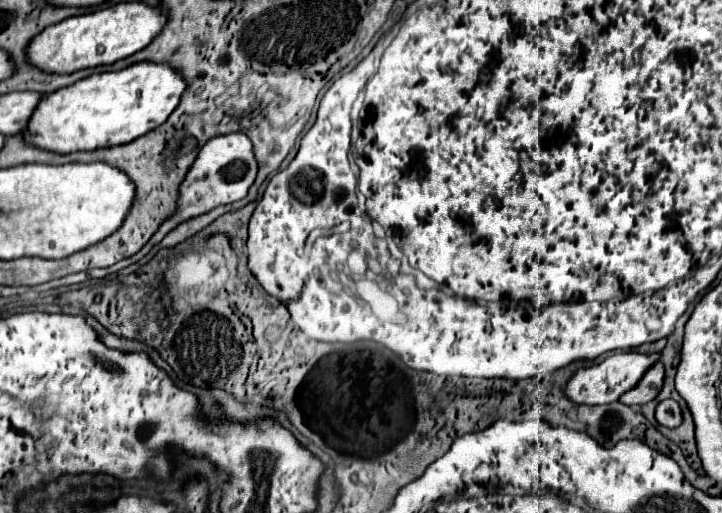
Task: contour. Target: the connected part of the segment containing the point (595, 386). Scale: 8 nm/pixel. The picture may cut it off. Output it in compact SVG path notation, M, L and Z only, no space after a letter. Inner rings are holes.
M614 353L610 357L606 357L602 363L590 365L590 367L580 367L564 385L564 395L578 403L578 405L604 405L604 403L612 403L618 401L618 397L632 389L644 375L644 371L648 371L648 367L652 367L654 361L658 361L660 355L642 355L642 353Z

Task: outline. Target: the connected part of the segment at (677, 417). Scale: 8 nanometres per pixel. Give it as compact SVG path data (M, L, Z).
M664 399L656 405L656 421L664 427L678 427L682 423L680 407L674 399Z

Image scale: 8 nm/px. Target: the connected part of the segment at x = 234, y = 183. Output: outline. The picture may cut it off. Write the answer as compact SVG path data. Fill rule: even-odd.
M230 133L230 135L222 135L222 137L212 137L200 149L198 157L190 165L184 181L178 187L176 211L164 223L160 223L158 231L150 237L150 241L144 245L144 249L134 255L134 259L140 259L142 255L146 255L148 249L154 243L162 241L162 237L170 229L178 227L180 223L184 223L184 221L188 221L188 219L192 219L196 215L208 213L210 209L214 209L218 205L228 205L228 203L234 203L234 201L246 197L248 187L256 179L256 171L258 171L258 163L256 163L256 159L252 155L252 143L250 143L250 139L244 133Z

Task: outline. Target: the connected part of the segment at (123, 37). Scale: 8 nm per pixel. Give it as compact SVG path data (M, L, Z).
M116 3L108 9L68 17L46 27L26 45L26 61L44 73L74 73L88 67L112 65L118 59L130 57L144 49L162 31L166 15L144 3Z

